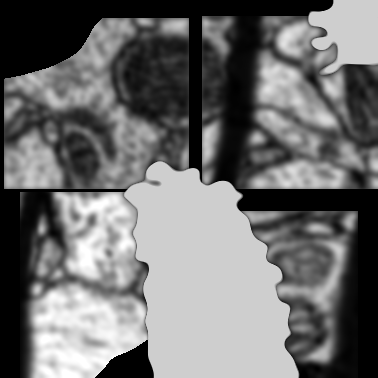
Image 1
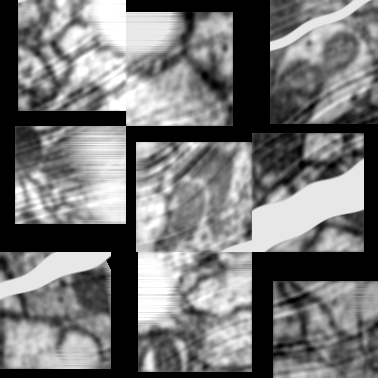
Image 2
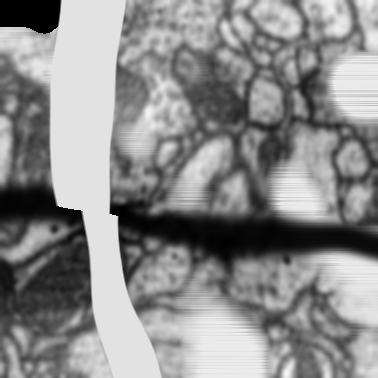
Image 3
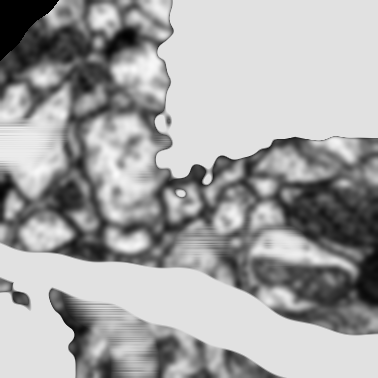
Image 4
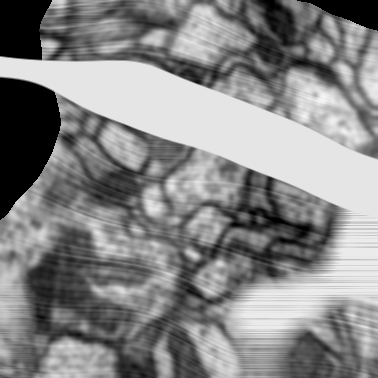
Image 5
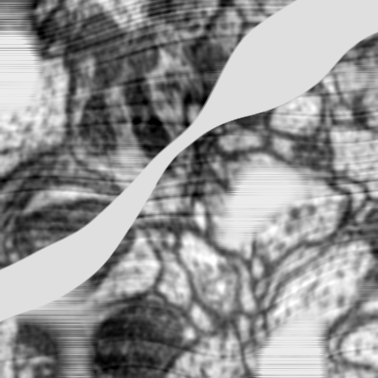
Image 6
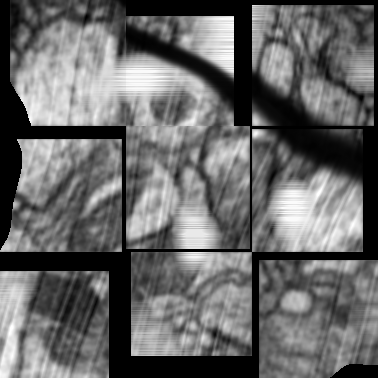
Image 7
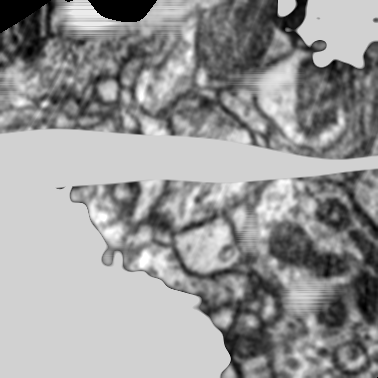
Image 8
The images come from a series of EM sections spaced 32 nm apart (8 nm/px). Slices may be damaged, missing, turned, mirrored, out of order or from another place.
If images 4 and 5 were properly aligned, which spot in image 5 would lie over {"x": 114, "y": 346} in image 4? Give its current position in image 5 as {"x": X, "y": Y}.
{"x": 100, "y": 234}

